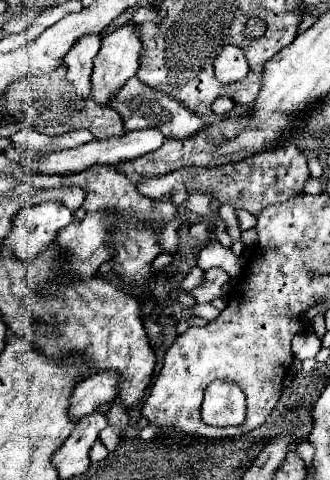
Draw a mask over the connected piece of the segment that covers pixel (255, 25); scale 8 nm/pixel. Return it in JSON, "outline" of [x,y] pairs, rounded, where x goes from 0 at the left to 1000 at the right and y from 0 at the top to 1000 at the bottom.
{"outline":[[[755,38],[742,50],[742,75],[773,83],[773,79],[791,79],[797,71],[803,71],[803,46],[791,38]]]}

